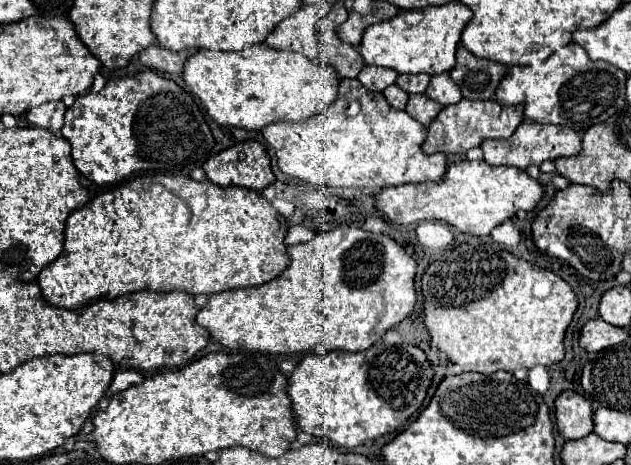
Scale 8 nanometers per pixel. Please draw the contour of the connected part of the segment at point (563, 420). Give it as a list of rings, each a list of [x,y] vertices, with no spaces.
[[[576,391],[556,397],[556,427],[564,439],[580,439],[592,433],[592,405]]]

